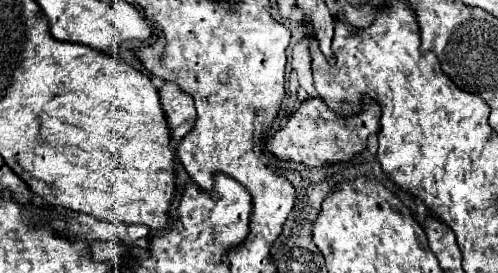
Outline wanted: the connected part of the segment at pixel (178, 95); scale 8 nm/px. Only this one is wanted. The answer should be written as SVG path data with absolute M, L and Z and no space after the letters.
M168 82L160 88L158 94L160 94L162 108L170 126L172 144L178 144L186 136L186 132L192 130L194 126L194 120L196 120L194 102L176 84L168 84Z

